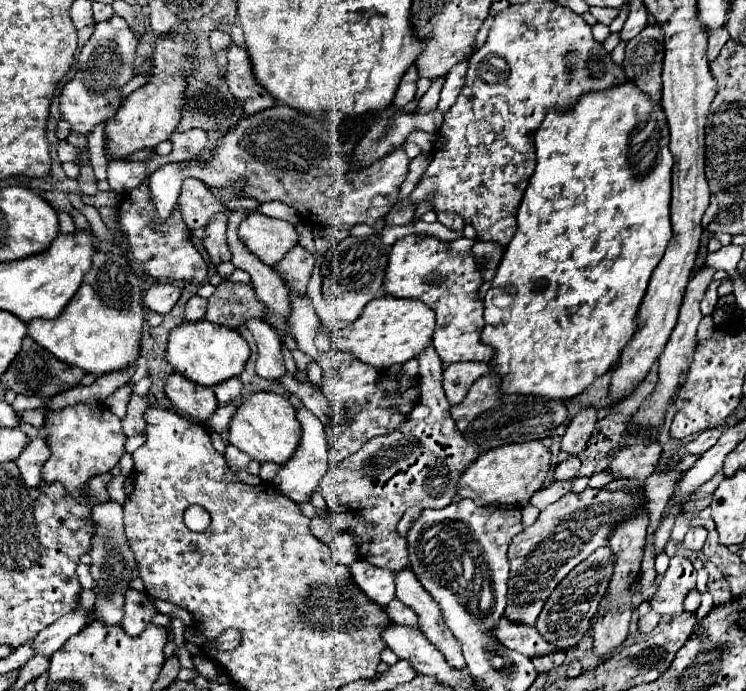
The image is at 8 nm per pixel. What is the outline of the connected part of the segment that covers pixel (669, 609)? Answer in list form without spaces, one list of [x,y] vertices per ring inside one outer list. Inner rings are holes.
[[[684,556],[670,558],[670,566],[658,584],[656,594],[650,598],[652,610],[660,616],[678,616],[684,612],[684,598],[696,586],[696,570]]]

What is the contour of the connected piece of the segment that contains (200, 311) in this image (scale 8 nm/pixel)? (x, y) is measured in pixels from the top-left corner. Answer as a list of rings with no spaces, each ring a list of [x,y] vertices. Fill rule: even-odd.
[[[192,296],[184,308],[184,320],[186,322],[196,322],[196,320],[202,320],[204,314],[206,314],[206,304],[208,300],[206,298],[200,298],[200,296]]]

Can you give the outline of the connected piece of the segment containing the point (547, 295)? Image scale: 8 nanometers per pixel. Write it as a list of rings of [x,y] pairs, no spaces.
[[[628,82],[622,88],[610,88],[610,92],[590,92],[590,96],[582,98],[574,110],[570,112],[550,112],[540,128],[534,134],[536,146],[536,168],[524,192],[522,204],[516,214],[516,234],[504,250],[502,262],[492,278],[492,286],[484,298],[484,320],[482,342],[494,350],[490,366],[500,376],[502,394],[526,394],[526,396],[542,396],[550,400],[568,400],[578,396],[584,388],[588,388],[596,378],[606,374],[612,364],[618,360],[620,350],[626,346],[630,334],[634,334],[634,316],[642,296],[646,292],[646,284],[650,280],[652,270],[658,266],[664,256],[666,244],[672,236],[670,228],[670,172],[672,172],[672,154],[668,150],[668,124],[660,104],[652,106],[650,98]]]

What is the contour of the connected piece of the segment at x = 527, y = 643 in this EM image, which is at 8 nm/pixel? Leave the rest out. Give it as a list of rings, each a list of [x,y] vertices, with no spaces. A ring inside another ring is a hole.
[[[502,616],[502,620],[498,622],[498,628],[494,634],[498,636],[498,640],[502,640],[502,644],[506,648],[516,650],[528,658],[558,652],[558,648],[554,644],[550,644],[548,640],[538,636],[538,630],[534,626],[512,622],[506,616]]]

